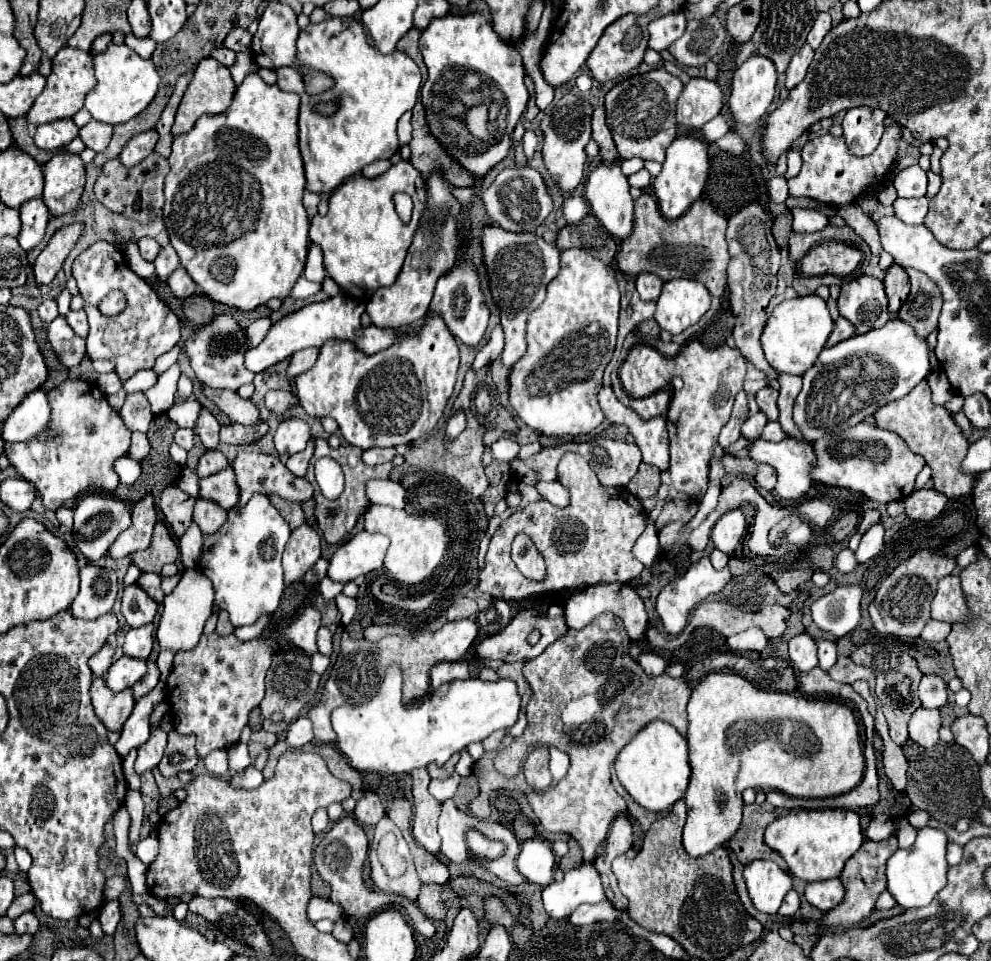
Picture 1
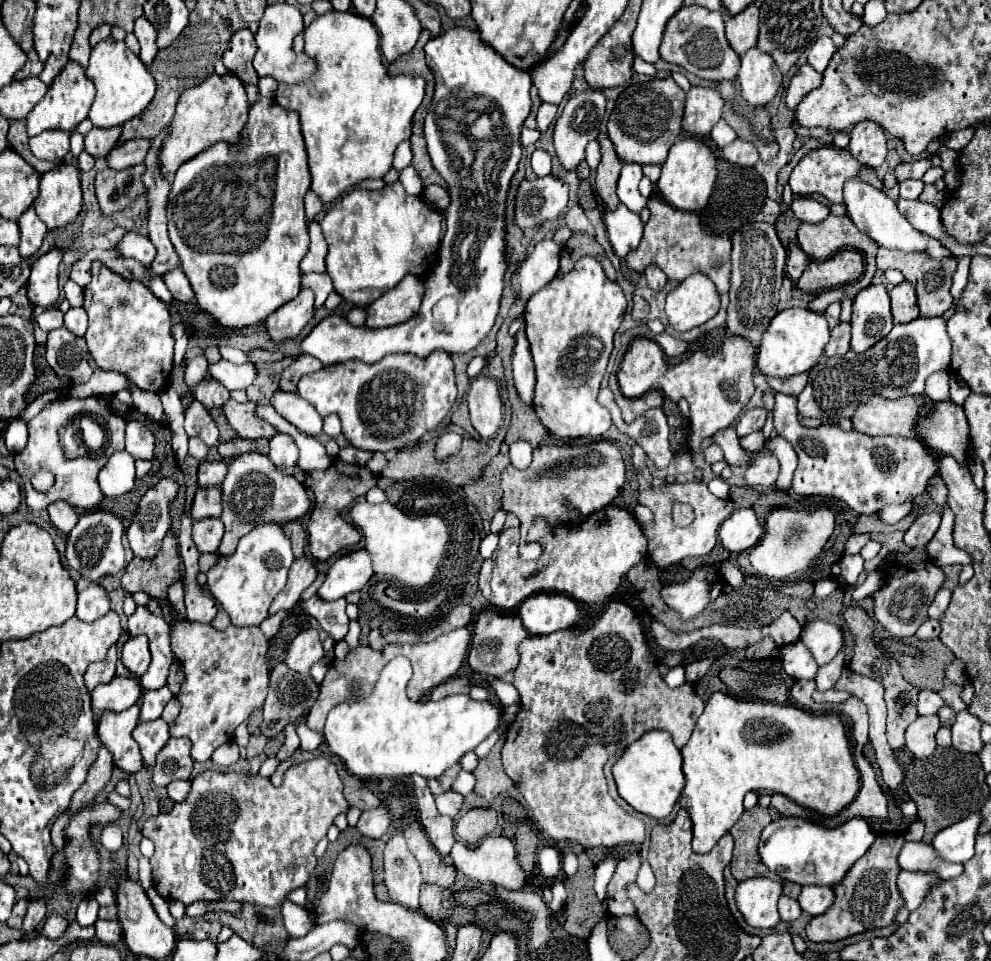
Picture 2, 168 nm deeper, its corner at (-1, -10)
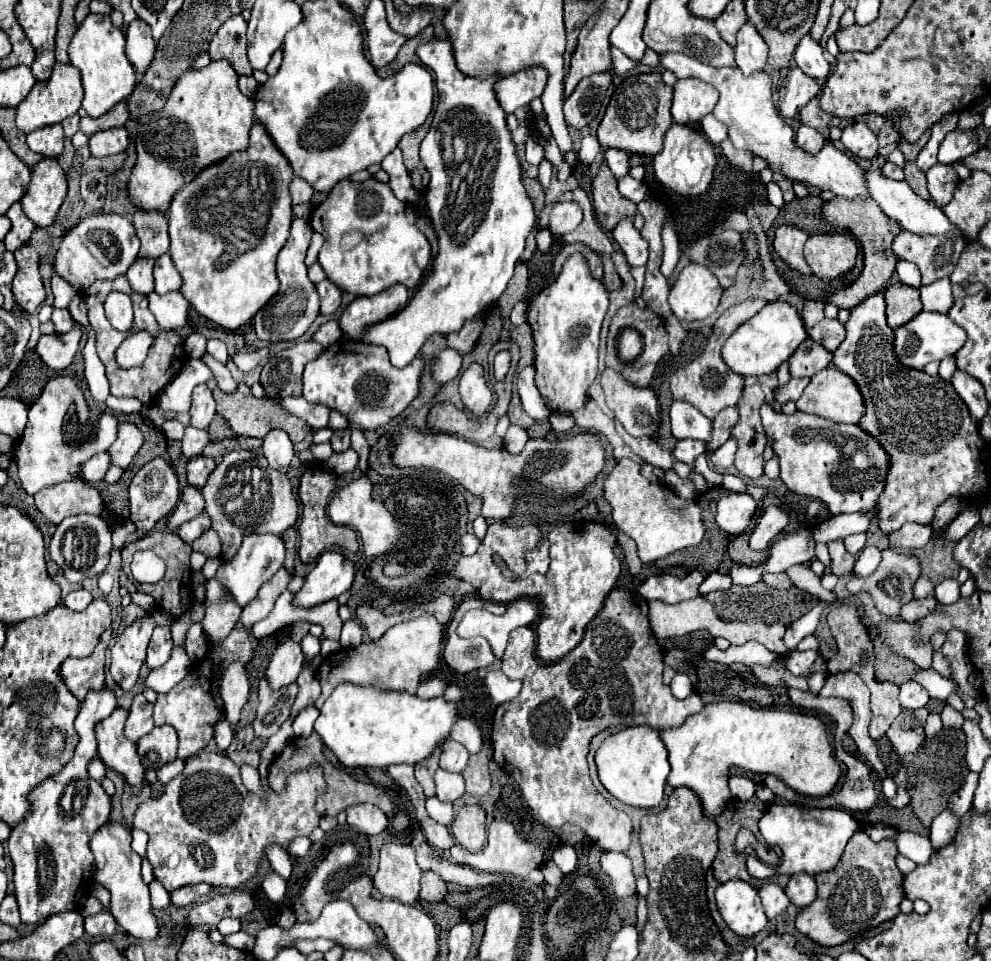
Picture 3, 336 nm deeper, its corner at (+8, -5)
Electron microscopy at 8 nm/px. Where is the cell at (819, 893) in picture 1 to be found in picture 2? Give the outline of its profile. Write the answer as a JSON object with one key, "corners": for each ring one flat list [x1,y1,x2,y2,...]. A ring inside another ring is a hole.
{"corners":[[806,885,802,887,802,893,798,897,798,903,802,911,810,913,812,917,826,913,834,903,834,891,830,887,818,887,818,885]]}

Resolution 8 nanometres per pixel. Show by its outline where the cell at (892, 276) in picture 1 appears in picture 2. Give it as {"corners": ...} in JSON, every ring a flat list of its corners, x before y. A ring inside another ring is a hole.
{"corners":[[904,281,904,283,896,285,890,291,890,299,892,299,892,317,894,317,894,323,914,321,918,317,916,293,914,293,914,285,912,283]]}

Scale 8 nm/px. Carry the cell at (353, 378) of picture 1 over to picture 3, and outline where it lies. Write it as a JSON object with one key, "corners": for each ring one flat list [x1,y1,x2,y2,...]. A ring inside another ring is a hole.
{"corners":[[341,338,323,354,309,362,303,374,303,398,321,402,345,414,353,426,361,430,379,430,391,418,399,416,409,402,419,394,419,378,425,362,415,358,405,368,395,368,389,362,387,350,359,340]]}

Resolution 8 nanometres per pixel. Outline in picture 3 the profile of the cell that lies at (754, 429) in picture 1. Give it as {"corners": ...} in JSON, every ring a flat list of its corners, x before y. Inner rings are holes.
{"corners":[[729,438,723,446,719,446,715,452,711,452,711,462,719,468,729,468,733,464,735,450,737,450,737,442,731,442,731,438]]}

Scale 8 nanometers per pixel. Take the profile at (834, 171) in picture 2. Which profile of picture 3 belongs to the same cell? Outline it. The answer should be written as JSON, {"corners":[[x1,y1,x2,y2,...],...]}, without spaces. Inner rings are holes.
{"corners":[[801,126,797,130,795,140,805,152,811,152,811,154,817,154,817,150,825,144,825,138,815,128,809,128,809,126]]}

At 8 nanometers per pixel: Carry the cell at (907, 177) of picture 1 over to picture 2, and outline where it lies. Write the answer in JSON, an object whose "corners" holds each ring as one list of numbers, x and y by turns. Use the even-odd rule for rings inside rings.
{"corners":[[906,179,906,181,900,183,900,197,916,201,916,199,920,199,922,189,924,189,924,181,920,181,920,179]]}

